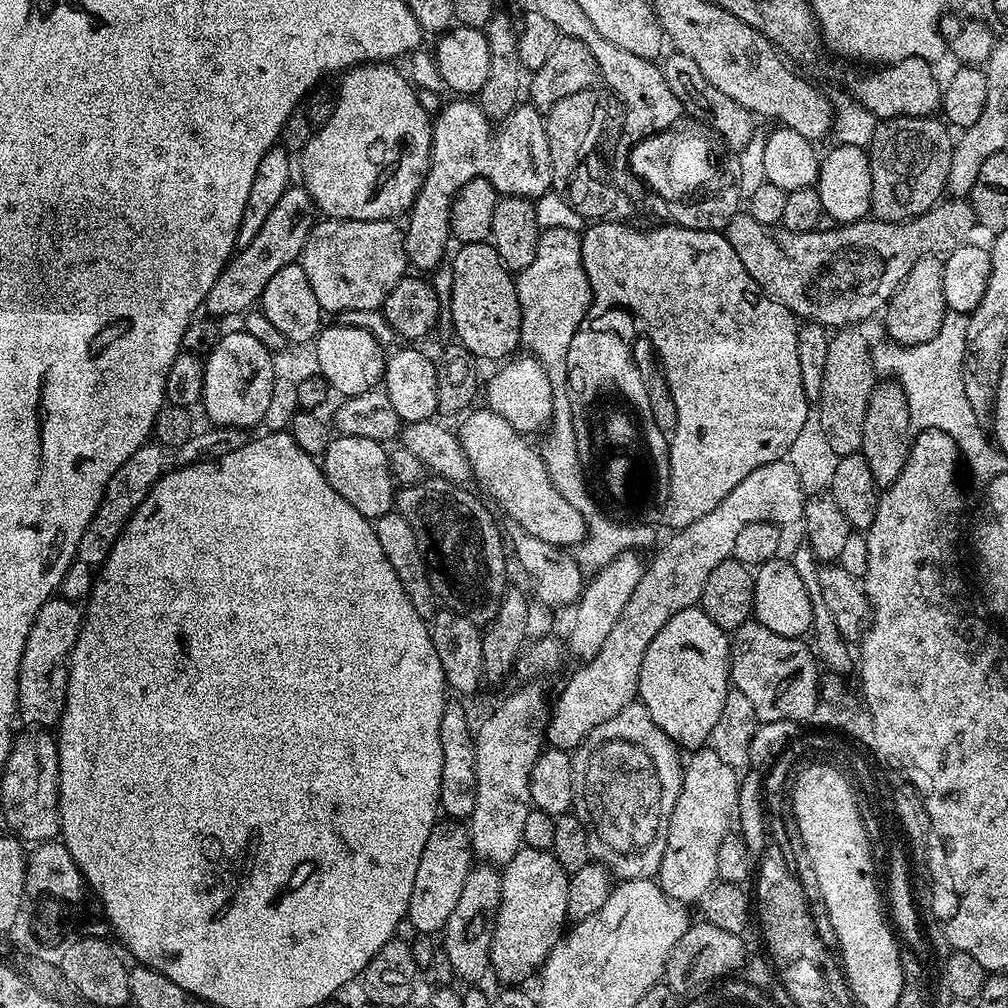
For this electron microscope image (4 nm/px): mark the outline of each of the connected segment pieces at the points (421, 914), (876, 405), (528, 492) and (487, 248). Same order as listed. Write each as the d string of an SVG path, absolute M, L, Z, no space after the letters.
M441 819L430 830L430 838L426 838L426 850L422 850L418 874L414 874L414 890L410 890L407 916L421 934L436 934L446 926L458 897L462 895L462 886L466 886L466 874L472 867L474 857L467 827L454 820Z
M891 378L877 383L872 389L870 402L866 406L866 422L862 426L860 447L866 462L870 462L870 474L874 474L877 489L889 488L898 478L898 474L902 474L902 466L906 466L910 437L913 432L910 406L900 385Z
M487 406L469 411L460 422L460 445L470 462L473 477L484 483L485 490L500 503L501 510L520 524L520 530L556 548L568 550L579 546L588 534L586 522L579 510L558 494L558 486L550 480L539 447L531 444L525 433L514 430L502 414L494 414Z
M491 243L460 244L457 249L456 257L452 260L452 293L446 296L447 311L448 308L452 311L452 328L456 331L455 339L481 361L503 362L521 347L520 303L513 273L509 272L508 267L498 258Z

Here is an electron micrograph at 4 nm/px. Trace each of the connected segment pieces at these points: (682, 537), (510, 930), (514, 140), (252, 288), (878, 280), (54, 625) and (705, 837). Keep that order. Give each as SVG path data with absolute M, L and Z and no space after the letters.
M787 459L775 460L766 466L758 466L754 474L742 478L710 514L690 522L690 526L673 531L664 545L659 545L660 553L647 561L642 582L634 586L622 618L614 622L602 650L593 660L585 660L580 669L569 678L560 692L556 704L551 705L550 719L546 725L546 740L553 748L574 750L602 722L610 722L625 706L633 703L638 696L638 674L646 646L654 642L658 630L687 608L699 605L702 586L706 578L723 560L729 559L737 541L738 532L751 523L768 522L779 526L799 525L804 519L806 493L799 481L799 474Z
M520 847L518 854L503 865L500 872L502 882L502 898L496 911L496 922L492 925L492 945L490 946L490 968L509 985L516 986L528 975L535 973L544 963L544 959L554 950L561 938L568 920L568 878L569 873L552 857L551 851L543 852L533 848Z
M452 98L440 113L435 113L428 172L416 201L406 213L408 228L403 229L408 263L421 273L428 274L431 268L438 267L444 256L444 247L450 241L448 223L452 200L466 182L484 176L496 187L501 197L539 198L552 188L550 142L546 142L546 126L541 109L535 108L531 102L522 102L497 127L500 129L489 144L484 144L484 124L484 112L472 98Z
M303 186L288 187L286 194L278 198L278 206L270 210L270 218L266 218L262 230L258 230L254 237L254 242L239 249L220 271L214 286L210 286L210 294L206 294L202 305L203 311L212 318L236 315L239 317L249 311L266 290L266 282L270 282L270 278L274 278L274 274L278 274L282 266L290 266L299 261L306 246L306 238L317 216L318 209L312 203L308 189Z
M944 198L928 212L923 212L912 220L904 220L901 224L865 218L852 224L828 226L832 228L825 227L814 232L791 232L779 223L763 225L747 210L741 210L730 218L726 235L742 266L746 266L746 274L750 274L750 278L754 278L758 286L762 286L767 296L772 296L779 304L787 306L792 315L801 321L822 324L829 330L839 330L863 325L863 320L870 319L876 311L877 315L896 293L906 274L910 274L918 258L943 257L954 251L959 244L965 243L971 237L968 235L977 224L976 212L967 199Z
M60 594L42 602L38 614L34 614L34 626L30 626L30 634L26 634L26 646L22 650L18 670L16 706L19 719L28 723L25 725L36 730L52 730L59 725L68 689L68 660L72 656L81 623L81 605L74 600L65 600Z
M710 747L697 748L689 756L692 757L687 757L684 764L678 802L668 819L666 850L658 873L660 889L669 900L685 906L703 901L717 883L718 846L733 827L741 781L737 769L726 766Z

